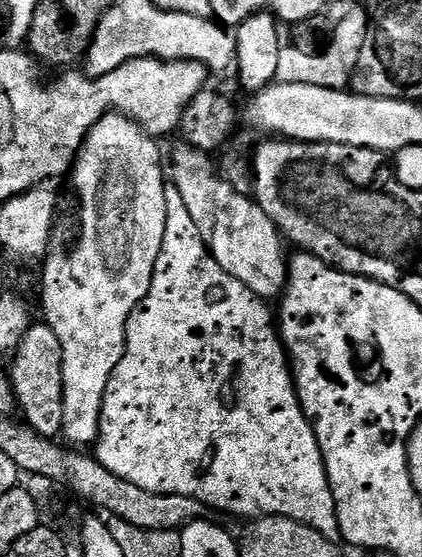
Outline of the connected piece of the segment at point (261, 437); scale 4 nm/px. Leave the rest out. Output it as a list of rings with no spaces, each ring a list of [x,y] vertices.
[[[171,184],[166,185],[166,236],[162,236],[162,252],[158,252],[158,264],[154,264],[150,292],[142,300],[142,304],[138,304],[128,321],[122,360],[118,360],[118,368],[114,368],[110,384],[106,384],[100,413],[100,435],[94,443],[94,457],[110,472],[114,472],[114,476],[122,476],[122,480],[130,480],[130,484],[138,484],[138,488],[146,488],[146,492],[190,496],[213,511],[241,514],[244,520],[255,520],[265,516],[289,518],[295,522],[304,522],[322,536],[336,540],[340,538],[340,529],[334,496],[330,492],[326,476],[324,457],[318,448],[316,434],[300,406],[300,398],[296,395],[290,359],[274,325],[273,311],[271,314],[264,306],[267,306],[265,299],[250,292],[246,284],[234,280],[234,276],[230,276],[230,272],[226,272],[222,264],[214,260],[198,232],[198,224],[194,224],[194,219],[186,209],[178,188]]]

